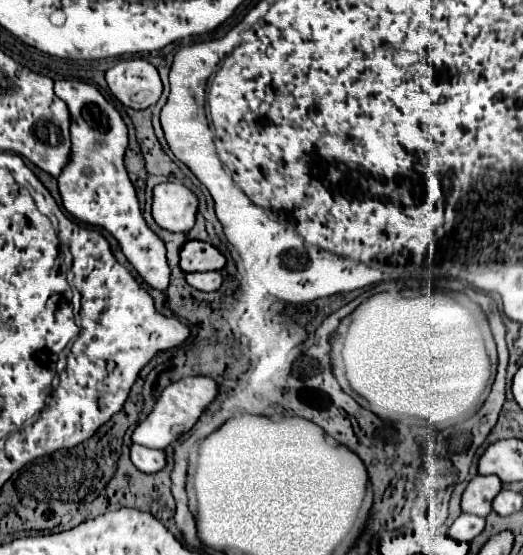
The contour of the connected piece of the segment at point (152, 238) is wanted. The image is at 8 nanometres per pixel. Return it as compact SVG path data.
M56 81L54 91L68 105L72 133L70 161L58 177L58 189L64 209L82 223L106 229L120 243L122 253L138 271L138 275L150 287L164 291L170 281L166 249L162 239L146 225L138 209L136 191L124 169L124 151L128 143L124 143L126 139L122 137L128 135L128 129L120 113L102 97L102 93L94 85L82 81Z

